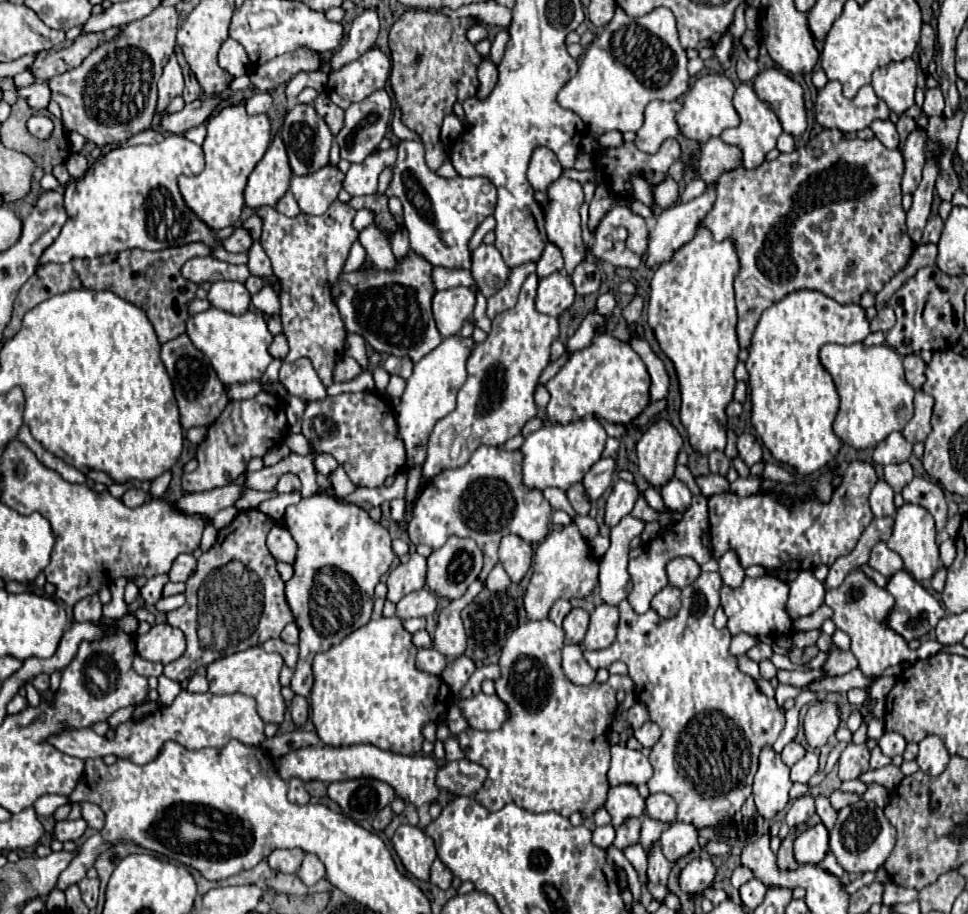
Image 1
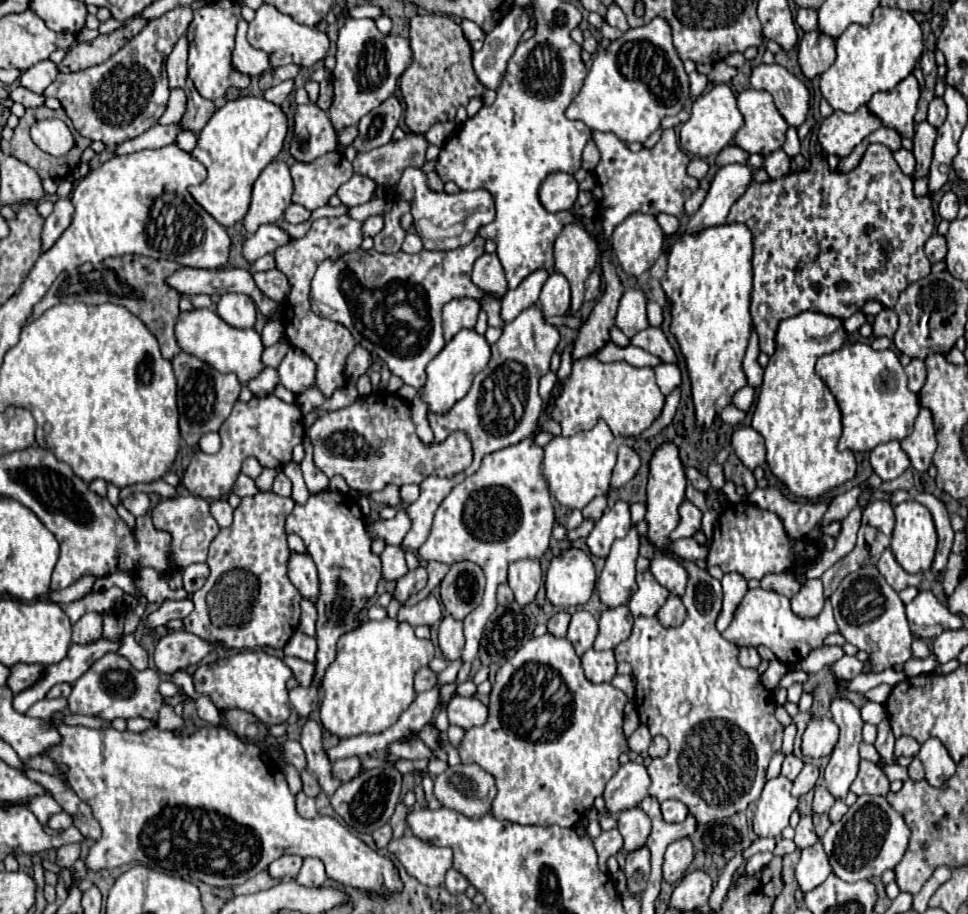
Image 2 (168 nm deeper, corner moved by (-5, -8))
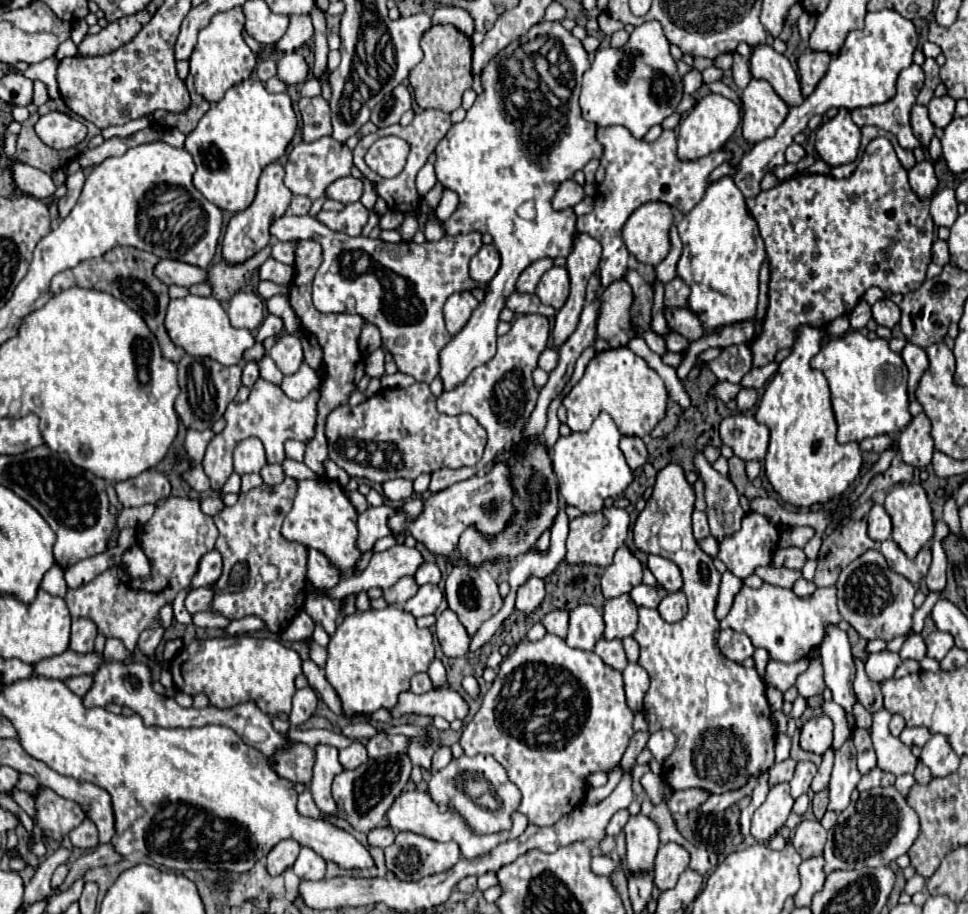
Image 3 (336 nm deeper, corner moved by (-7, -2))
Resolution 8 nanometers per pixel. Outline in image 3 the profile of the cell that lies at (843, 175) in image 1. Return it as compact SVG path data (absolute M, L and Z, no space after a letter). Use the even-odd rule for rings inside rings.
M885 137L869 141L857 169L847 179L801 173L747 199L747 209L759 225L769 261L769 307L761 335L751 341L753 367L771 363L777 351L791 347L797 325L811 323L827 327L833 319L851 313L863 293L873 285L885 293L905 295L915 291L925 279L935 239L935 223L929 205L931 199L921 199L911 191L907 171L899 163L891 141Z

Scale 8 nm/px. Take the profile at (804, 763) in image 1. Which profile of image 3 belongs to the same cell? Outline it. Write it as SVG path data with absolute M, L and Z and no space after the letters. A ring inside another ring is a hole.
M799 761L799 763L797 763L795 775L793 775L793 779L789 781L789 785L791 785L791 797L793 797L793 799L797 799L799 795L807 793L809 785L811 785L811 781L813 781L813 777L815 777L815 773L817 773L815 763L811 763L811 761Z

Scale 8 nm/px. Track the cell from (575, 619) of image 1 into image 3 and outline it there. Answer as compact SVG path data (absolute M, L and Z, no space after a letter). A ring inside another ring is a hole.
M579 605L569 611L569 633L567 633L569 647L591 651L601 637L603 637L601 609L593 605Z

